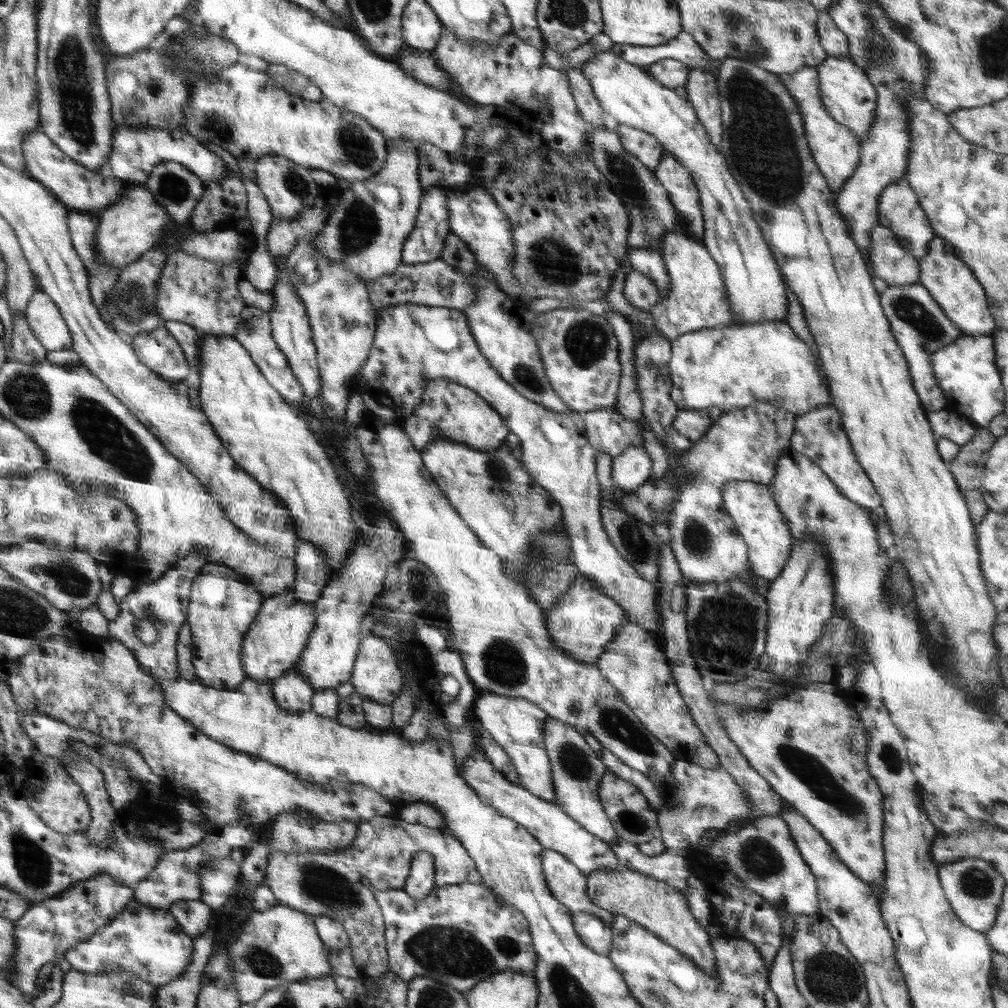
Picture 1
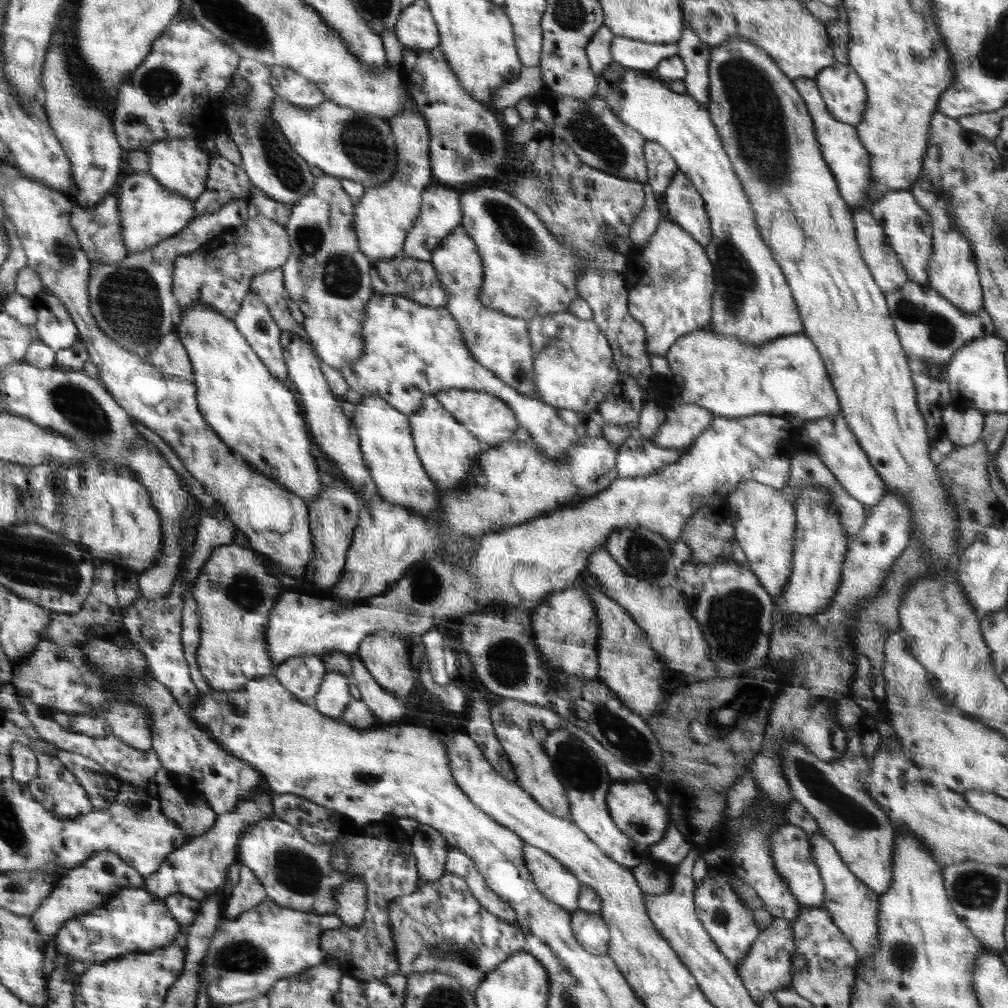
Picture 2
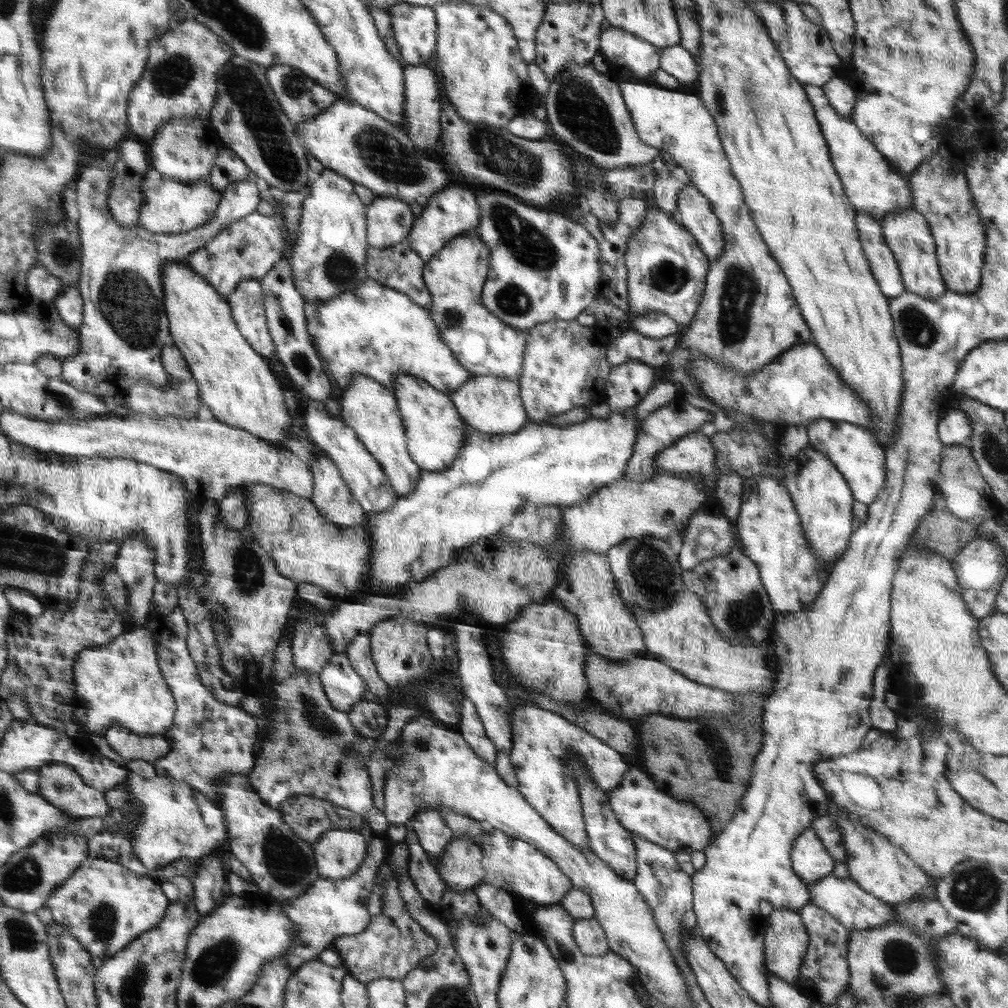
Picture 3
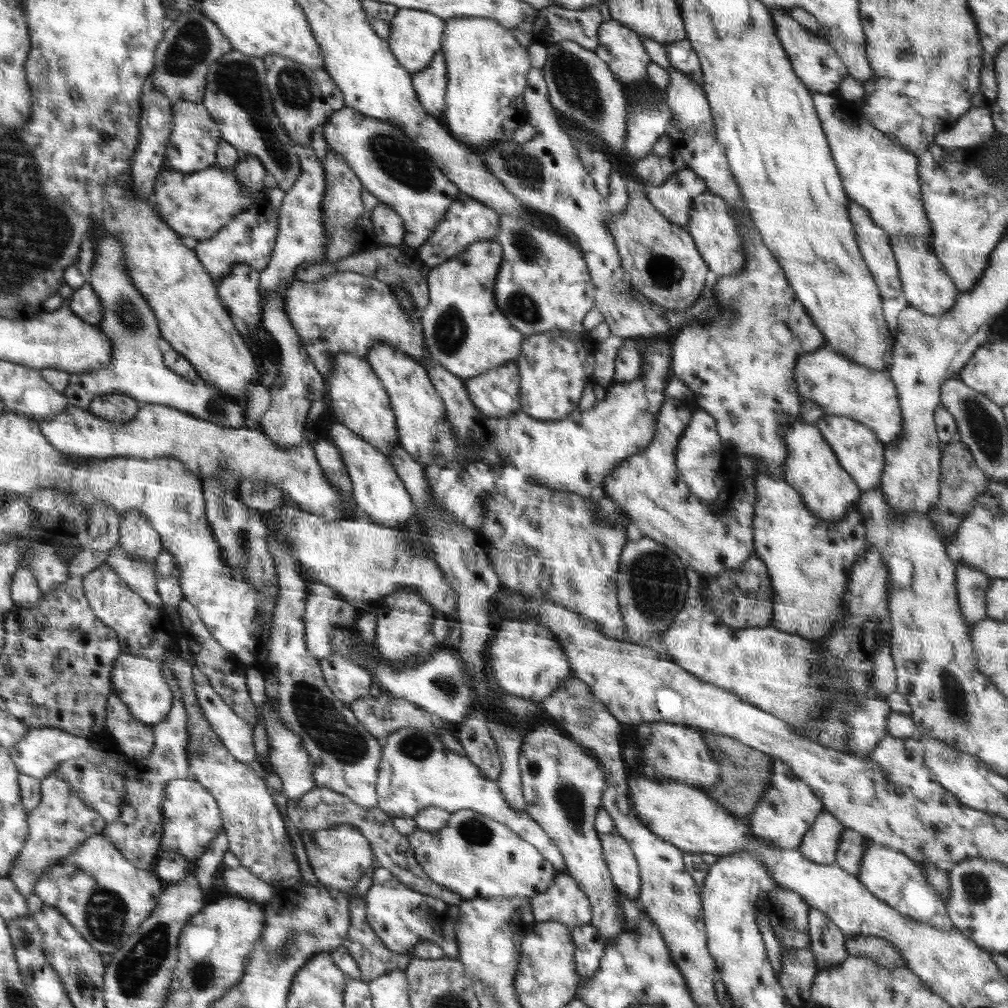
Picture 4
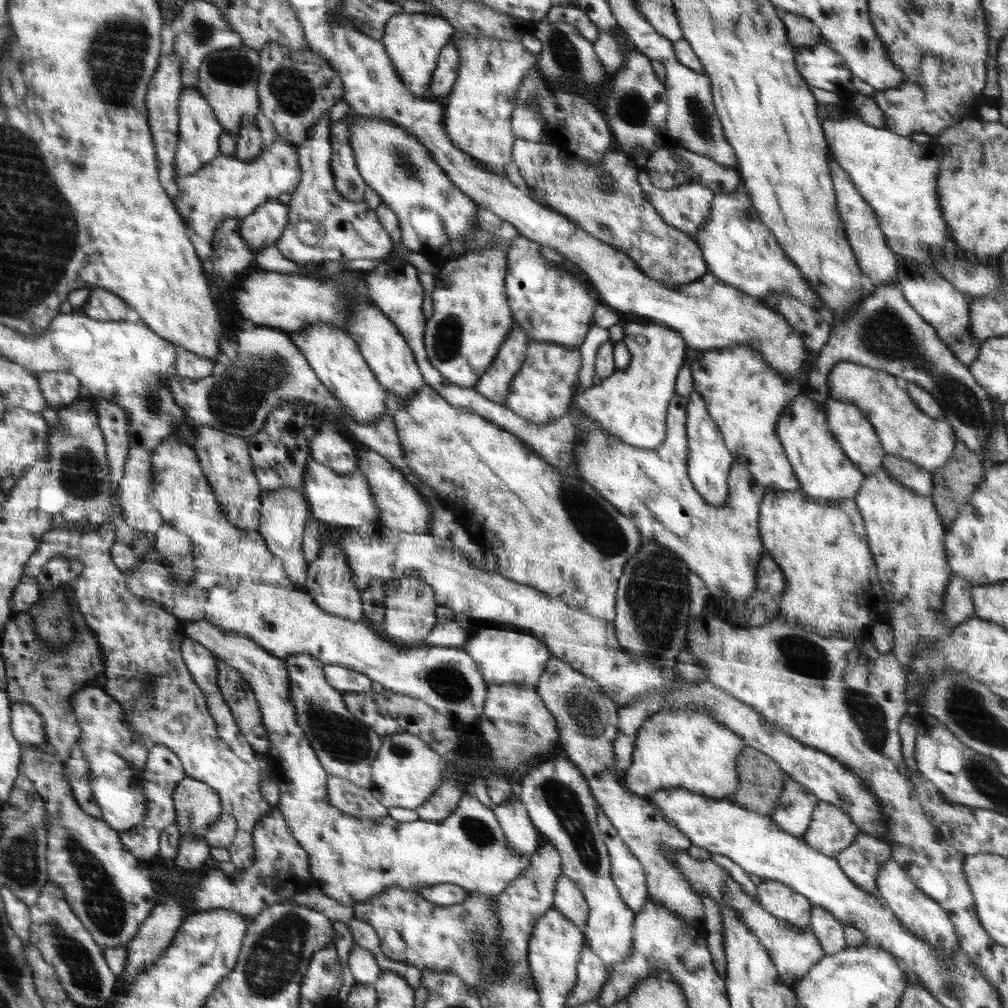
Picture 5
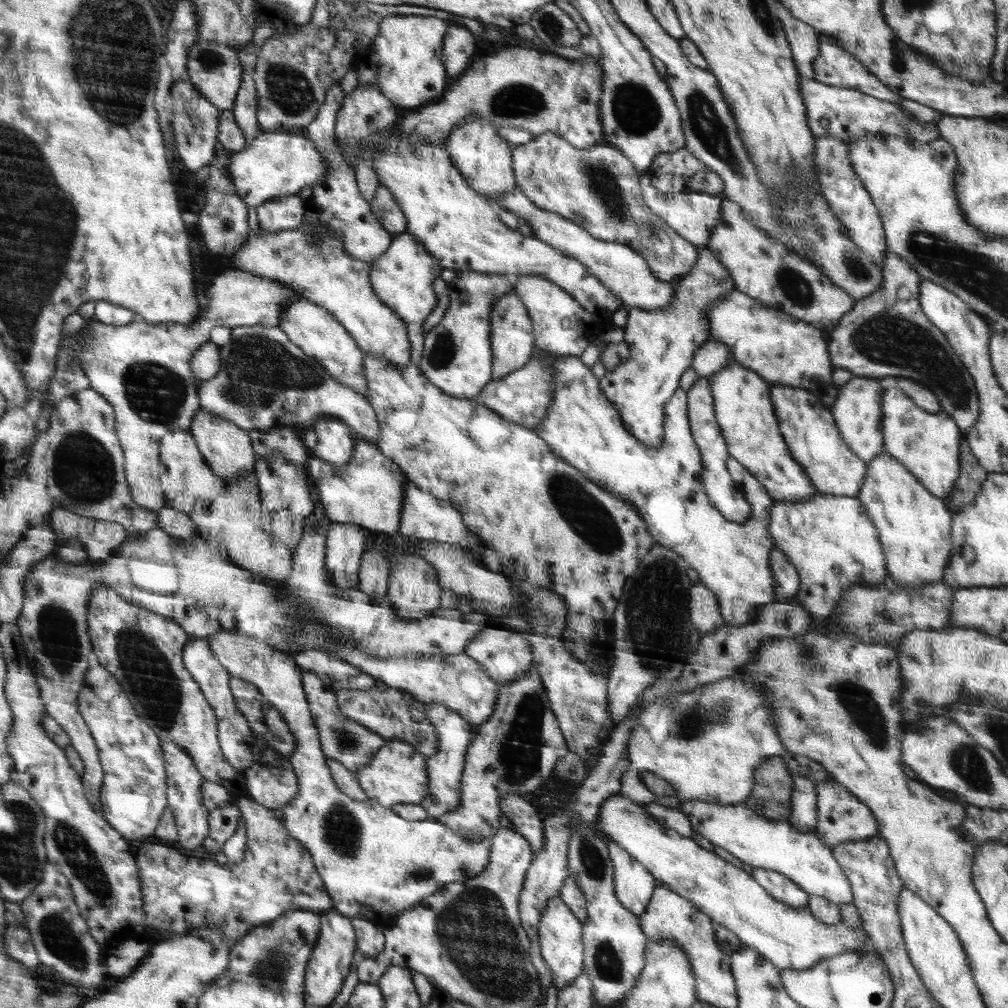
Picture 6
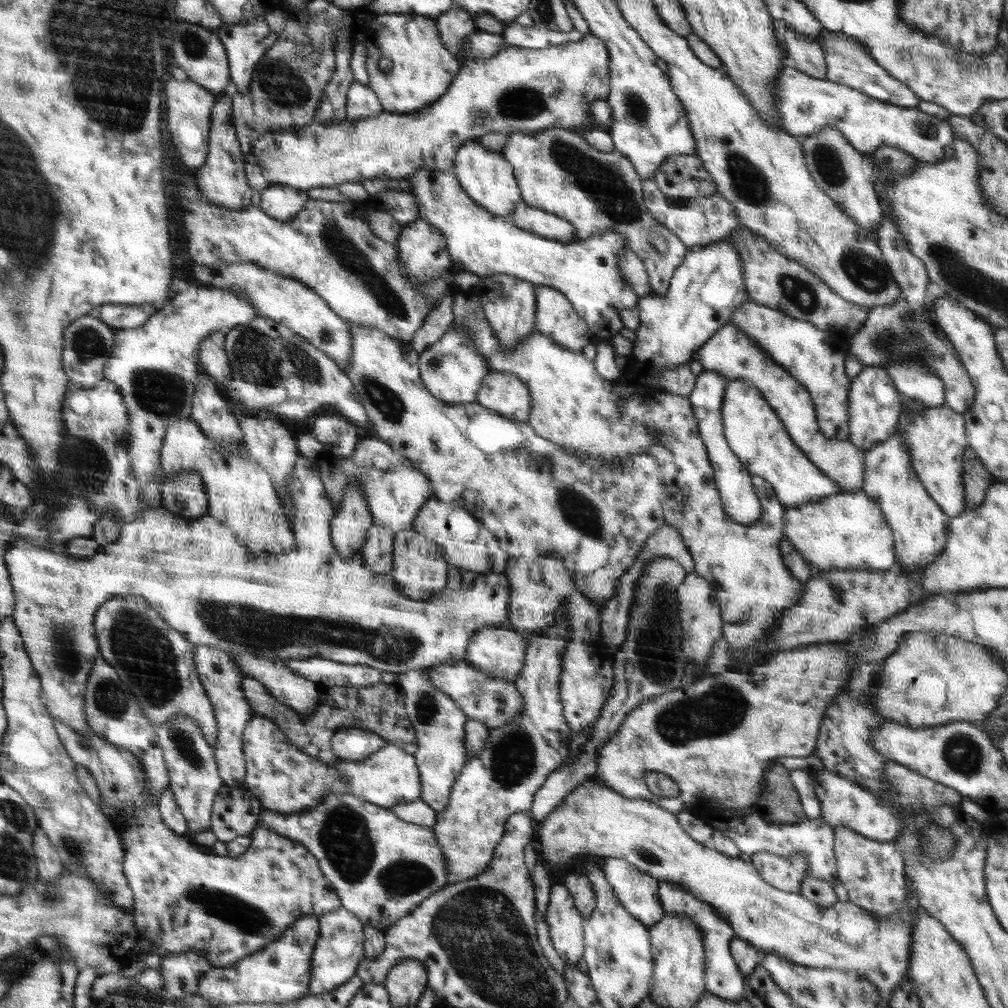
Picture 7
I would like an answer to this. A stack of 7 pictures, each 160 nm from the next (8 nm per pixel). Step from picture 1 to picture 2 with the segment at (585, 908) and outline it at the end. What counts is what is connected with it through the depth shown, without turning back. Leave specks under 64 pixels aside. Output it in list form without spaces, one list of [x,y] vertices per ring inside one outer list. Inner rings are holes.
[[[526,843],[523,856],[526,870],[547,899],[570,912],[579,910],[582,882],[549,852]]]

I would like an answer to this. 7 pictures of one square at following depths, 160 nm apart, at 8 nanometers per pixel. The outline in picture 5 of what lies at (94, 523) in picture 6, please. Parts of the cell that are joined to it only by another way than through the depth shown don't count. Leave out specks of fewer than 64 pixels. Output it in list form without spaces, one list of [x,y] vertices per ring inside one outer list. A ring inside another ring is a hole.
[[[104,522],[94,531],[82,533],[76,529],[54,529],[46,532],[40,546],[33,552],[32,558],[25,564],[25,574],[37,578],[48,559],[56,556],[75,558],[83,564],[82,572],[76,578],[76,599],[81,613],[85,616],[93,635],[103,652],[106,692],[125,709],[130,729],[151,744],[164,744],[170,748],[183,765],[188,776],[201,780],[210,788],[217,790],[221,798],[223,812],[237,820],[237,836],[225,849],[230,853],[230,864],[236,868],[248,869],[255,860],[256,850],[253,844],[255,827],[263,816],[268,814],[270,806],[260,792],[260,776],[248,762],[242,762],[236,753],[221,740],[216,721],[209,713],[207,702],[201,688],[194,682],[193,675],[185,664],[181,653],[181,644],[186,637],[185,625],[173,613],[166,611],[158,601],[139,597],[127,587],[125,573],[114,564],[111,546],[114,544],[116,526]]]

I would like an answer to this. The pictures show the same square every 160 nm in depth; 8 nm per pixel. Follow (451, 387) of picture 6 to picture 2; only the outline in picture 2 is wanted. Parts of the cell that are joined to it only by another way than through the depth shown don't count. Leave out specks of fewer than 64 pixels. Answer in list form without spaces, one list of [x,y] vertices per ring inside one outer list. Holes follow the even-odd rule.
[[[460,226],[446,236],[440,248],[431,254],[429,261],[434,265],[444,292],[447,292],[444,308],[457,320],[463,339],[474,358],[517,392],[534,397],[535,370],[528,322],[518,316],[506,316],[482,304],[480,294],[485,267],[478,253],[477,242]]]

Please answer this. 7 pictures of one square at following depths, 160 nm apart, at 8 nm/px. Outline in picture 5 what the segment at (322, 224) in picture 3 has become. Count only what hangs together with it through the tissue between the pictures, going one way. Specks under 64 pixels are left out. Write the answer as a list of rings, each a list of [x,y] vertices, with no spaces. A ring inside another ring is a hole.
[[[349,111],[344,118],[330,127],[329,141],[332,147],[330,166],[334,175],[334,188],[346,199],[360,202],[365,198],[368,185],[357,168],[356,153],[349,140],[349,126],[356,119],[374,119],[359,112]]]

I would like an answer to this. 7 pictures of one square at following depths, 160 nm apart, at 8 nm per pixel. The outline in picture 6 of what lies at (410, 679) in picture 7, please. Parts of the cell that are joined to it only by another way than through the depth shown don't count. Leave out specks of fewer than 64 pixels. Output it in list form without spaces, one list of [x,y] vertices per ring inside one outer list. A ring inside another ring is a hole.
[[[426,704],[426,714],[436,728],[438,748],[432,757],[425,758],[429,773],[429,795],[422,801],[421,806],[428,812],[428,818],[436,819],[456,810],[461,804],[461,780],[464,777],[466,756],[475,732],[472,730],[472,724],[462,717],[461,713],[448,708],[445,704]]]

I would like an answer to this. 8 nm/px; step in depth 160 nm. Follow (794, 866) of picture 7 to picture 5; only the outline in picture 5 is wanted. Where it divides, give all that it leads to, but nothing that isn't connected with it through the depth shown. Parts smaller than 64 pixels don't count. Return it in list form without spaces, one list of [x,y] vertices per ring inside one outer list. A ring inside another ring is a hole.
[[[756,879],[759,905],[772,916],[785,920],[794,930],[810,924],[813,904],[807,896],[777,880]]]

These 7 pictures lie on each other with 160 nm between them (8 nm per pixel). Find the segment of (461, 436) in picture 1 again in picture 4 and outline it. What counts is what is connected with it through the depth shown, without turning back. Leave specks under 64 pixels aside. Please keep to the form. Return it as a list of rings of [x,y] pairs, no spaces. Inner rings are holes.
[[[516,360],[464,382],[469,399],[486,418],[508,418],[521,410],[521,375]]]

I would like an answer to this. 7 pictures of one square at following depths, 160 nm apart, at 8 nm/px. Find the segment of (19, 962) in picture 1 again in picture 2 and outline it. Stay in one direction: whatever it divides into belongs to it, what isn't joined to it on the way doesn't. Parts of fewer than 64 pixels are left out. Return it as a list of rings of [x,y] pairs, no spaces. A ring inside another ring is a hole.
[[[103,850],[91,856],[89,860],[84,860],[84,863],[78,865],[78,867],[70,869],[68,874],[58,880],[49,898],[42,902],[41,906],[29,917],[36,924],[37,932],[40,933],[47,945],[49,940],[56,939],[57,932],[61,930],[61,927],[69,918],[82,916],[91,910],[101,908],[103,902],[109,900],[114,895],[112,892],[117,892],[119,888],[125,886],[138,888],[143,886],[144,883],[145,879],[142,874],[126,864],[120,856]]]

